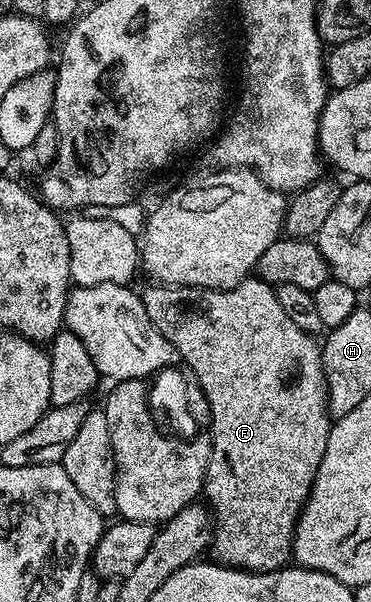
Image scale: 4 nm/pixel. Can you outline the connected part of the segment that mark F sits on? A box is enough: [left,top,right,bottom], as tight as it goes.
[140,278,331,572]

